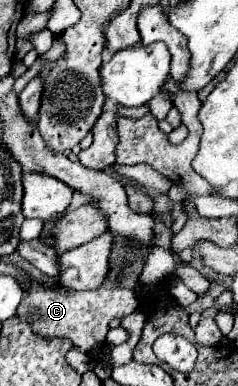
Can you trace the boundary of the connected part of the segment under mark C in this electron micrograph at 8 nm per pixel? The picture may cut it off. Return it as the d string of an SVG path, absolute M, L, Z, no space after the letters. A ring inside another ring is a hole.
M19 270L25 278L25 298L17 308L17 318L27 320L31 328L41 336L65 336L79 348L83 354L99 354L99 346L105 344L105 336L109 332L109 322L113 318L125 318L133 310L139 308L139 300L135 298L133 290L119 288L99 288L99 290L65 290L61 286L49 286L27 276Z

